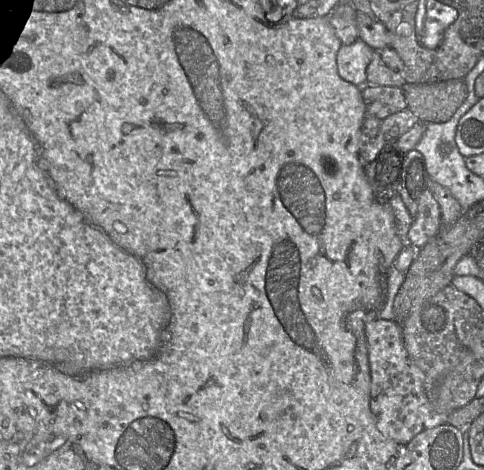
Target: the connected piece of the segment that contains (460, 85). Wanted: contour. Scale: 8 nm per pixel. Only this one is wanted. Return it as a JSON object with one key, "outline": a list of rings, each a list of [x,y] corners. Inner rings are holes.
{"outline":[[[464,78],[425,84],[405,83],[400,88],[407,103],[407,109],[411,110],[421,123],[443,123],[450,120],[468,94]]]}

